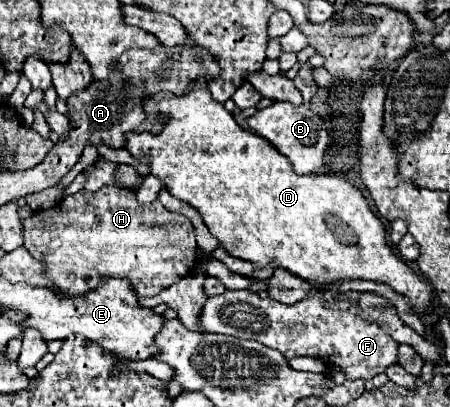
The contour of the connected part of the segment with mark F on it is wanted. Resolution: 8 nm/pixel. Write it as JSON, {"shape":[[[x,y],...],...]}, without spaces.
{"shape":[[[246,289],[244,291],[226,291],[222,295],[208,299],[208,303],[204,305],[202,315],[200,315],[200,325],[208,333],[224,333],[224,335],[232,335],[238,339],[254,339],[266,347],[280,349],[280,353],[286,359],[306,355],[306,357],[314,357],[314,359],[324,361],[324,365],[336,363],[342,367],[342,373],[346,375],[346,379],[352,379],[352,381],[356,381],[356,379],[368,381],[374,375],[384,373],[388,365],[396,363],[398,343],[382,327],[358,317],[356,309],[346,309],[346,311],[330,309],[324,303],[326,303],[326,299],[322,293],[314,293],[308,299],[302,299],[300,303],[294,303],[294,305],[284,305],[284,303],[278,303],[274,299],[268,299],[268,297],[262,299],[256,293],[246,291]]]}

